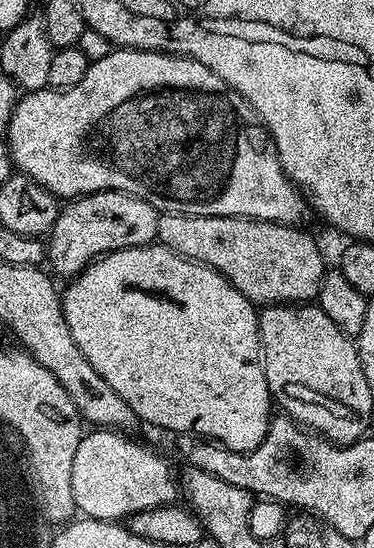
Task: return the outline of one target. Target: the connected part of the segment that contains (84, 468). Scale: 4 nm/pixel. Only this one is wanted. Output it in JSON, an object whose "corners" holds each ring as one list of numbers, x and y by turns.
{"corners":[[95,428,84,433,81,444,77,444,77,456,73,456,73,500,80,515,119,522,142,510,170,506,180,494,181,486,170,464,153,447,134,442,126,433]]}

